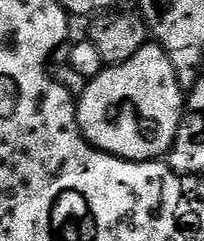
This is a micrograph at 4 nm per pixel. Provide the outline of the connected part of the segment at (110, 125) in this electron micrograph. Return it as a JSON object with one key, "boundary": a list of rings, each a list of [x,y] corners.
{"boundary":[[[146,44],[139,48],[139,52],[135,52],[135,56],[123,64],[106,65],[102,74],[86,81],[85,90],[77,98],[79,128],[87,141],[96,150],[114,154],[129,162],[152,162],[168,155],[179,132],[181,112],[184,109],[185,94],[175,76],[175,68],[171,68],[167,52],[163,52],[163,48],[156,44]]]}

